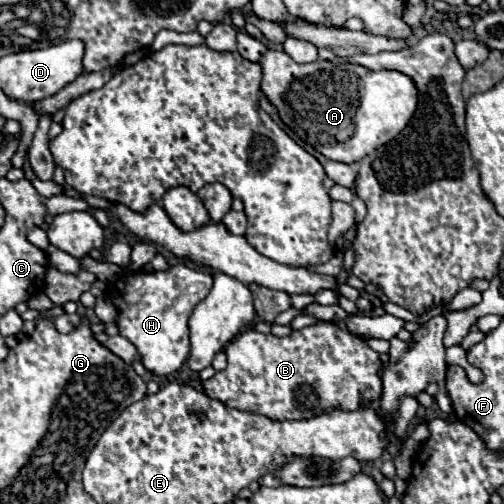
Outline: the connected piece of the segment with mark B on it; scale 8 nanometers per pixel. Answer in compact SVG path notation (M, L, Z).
M317 322L313 326L293 330L285 338L253 332L251 328L247 328L245 332L235 336L223 352L227 354L227 368L217 372L211 380L203 382L205 394L229 408L267 416L277 422L307 420L335 408L355 410L369 406L373 398L381 398L381 358L377 360L377 352L371 350L363 338L339 328L335 322Z

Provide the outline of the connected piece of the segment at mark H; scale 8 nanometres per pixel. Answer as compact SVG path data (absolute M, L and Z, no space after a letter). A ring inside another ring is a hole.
M173 264L159 272L133 272L117 280L109 288L109 296L119 310L117 324L121 334L139 348L143 366L157 374L177 372L189 356L189 326L187 320L193 308L209 294L213 286L211 274L187 268L185 264Z

